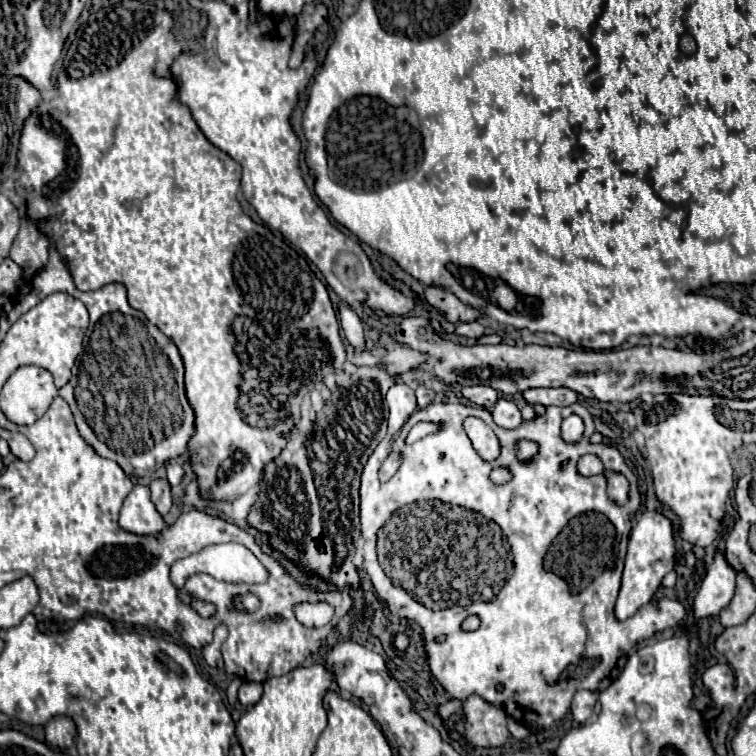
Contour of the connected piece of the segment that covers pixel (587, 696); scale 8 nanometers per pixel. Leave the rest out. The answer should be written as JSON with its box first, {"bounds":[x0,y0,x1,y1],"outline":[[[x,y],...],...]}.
{"bounds":[572,690,598,724],"outline":[[[580,690],[576,692],[574,700],[572,700],[572,714],[574,720],[578,724],[586,724],[586,720],[592,716],[594,706],[598,702],[598,692],[590,692],[590,690]]]}

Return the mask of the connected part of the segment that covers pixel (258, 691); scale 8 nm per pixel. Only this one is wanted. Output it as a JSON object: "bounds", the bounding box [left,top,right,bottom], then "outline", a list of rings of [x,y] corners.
{"bounds":[238,682,262,706],"outline":[[[244,682],[238,690],[238,700],[242,706],[252,706],[260,700],[262,696],[262,684],[258,682]]]}

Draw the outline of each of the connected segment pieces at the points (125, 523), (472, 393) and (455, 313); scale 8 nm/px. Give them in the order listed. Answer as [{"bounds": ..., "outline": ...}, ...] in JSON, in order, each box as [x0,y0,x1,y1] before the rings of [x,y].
[{"bounds":[120,486,164,536],"outline":[[[134,486],[134,490],[128,494],[128,498],[122,504],[120,510],[120,528],[138,534],[138,536],[158,536],[164,530],[164,520],[156,512],[152,500],[150,500],[150,490],[146,486]]]},{"bounds":[462,386,498,410],"outline":[[[468,386],[468,388],[462,388],[462,396],[466,400],[470,400],[472,404],[478,404],[478,406],[488,408],[488,410],[492,410],[492,406],[498,400],[498,392],[492,390],[490,386]]]},{"bounds":[424,286,484,324],"outline":[[[426,286],[424,288],[424,300],[434,306],[436,310],[440,310],[448,322],[452,324],[460,324],[460,322],[476,322],[480,318],[484,318],[482,310],[476,310],[472,306],[462,304],[452,292],[436,288],[436,286]]]}]

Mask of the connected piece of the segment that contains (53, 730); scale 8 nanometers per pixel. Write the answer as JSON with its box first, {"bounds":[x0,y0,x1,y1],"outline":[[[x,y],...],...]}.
{"bounds":[44,718,76,750],"outline":[[[52,718],[52,722],[46,724],[44,728],[46,732],[46,742],[56,748],[56,750],[66,750],[74,744],[74,736],[76,736],[76,726],[70,718]]]}

